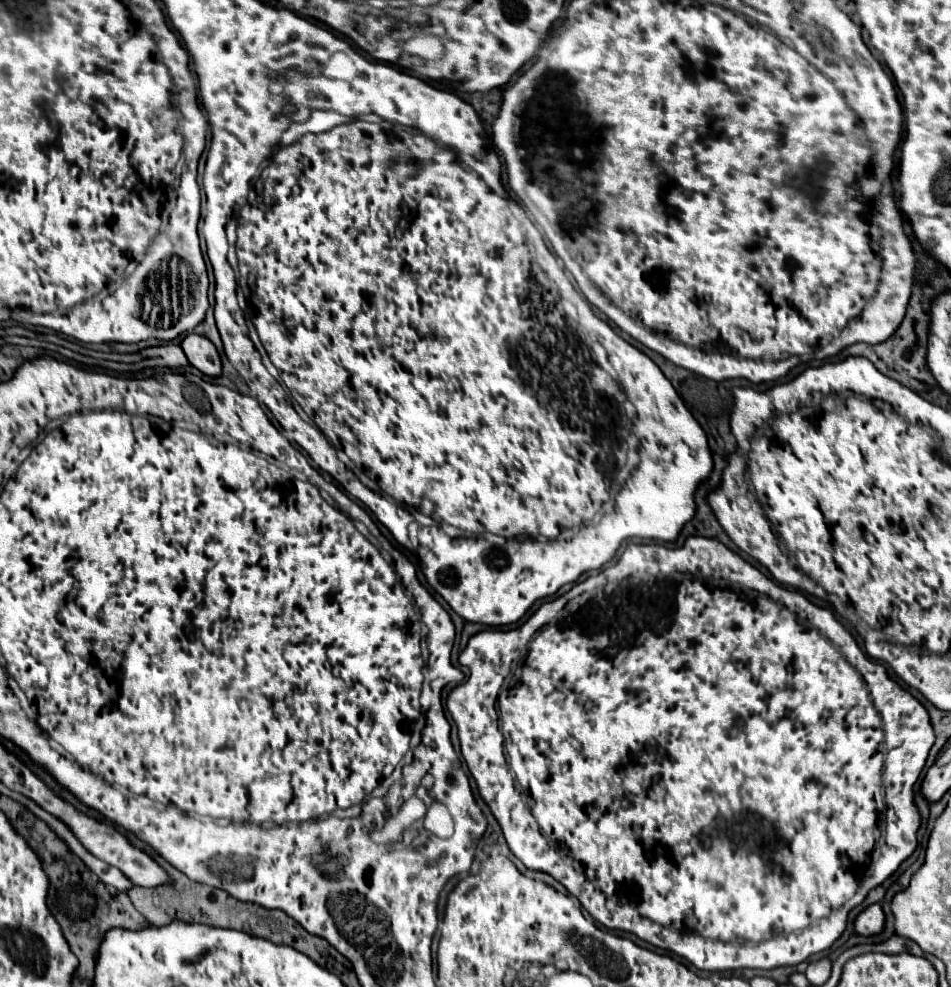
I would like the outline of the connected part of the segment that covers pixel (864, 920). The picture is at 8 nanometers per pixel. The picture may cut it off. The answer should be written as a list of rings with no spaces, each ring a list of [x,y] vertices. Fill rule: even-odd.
[[[875,903],[875,905],[869,905],[865,911],[859,913],[859,917],[853,923],[853,929],[857,935],[869,937],[869,935],[881,933],[883,923],[885,923],[885,915],[881,911],[881,905]]]

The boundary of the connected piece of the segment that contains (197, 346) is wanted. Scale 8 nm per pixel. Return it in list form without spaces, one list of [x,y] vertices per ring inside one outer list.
[[[187,335],[181,343],[189,363],[197,367],[203,375],[217,377],[221,375],[221,357],[215,349],[215,345],[203,337],[203,335]]]

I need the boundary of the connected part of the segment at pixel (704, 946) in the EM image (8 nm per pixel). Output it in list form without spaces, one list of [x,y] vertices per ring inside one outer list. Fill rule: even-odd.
[[[687,537],[685,545],[679,549],[671,549],[665,545],[629,545],[625,553],[621,555],[619,563],[615,567],[609,567],[587,581],[583,581],[583,589],[575,587],[567,591],[565,595],[557,597],[555,601],[547,601],[539,607],[537,613],[533,613],[523,625],[513,629],[485,629],[477,635],[473,635],[465,647],[465,651],[459,655],[459,663],[469,667],[469,679],[455,689],[451,689],[447,697],[447,709],[457,723],[459,729],[459,741],[461,741],[461,753],[467,761],[467,767],[477,783],[479,795],[489,805],[491,813],[495,815],[497,823],[501,825],[501,831],[507,839],[507,845],[511,853],[523,861],[527,869],[543,871],[555,877],[561,885],[567,887],[571,895],[575,895],[583,909],[603,927],[607,929],[621,929],[637,935],[639,939],[659,947],[673,951],[679,957],[685,957],[691,961],[697,969],[705,971],[725,971],[725,969],[773,969],[773,967],[787,967],[787,965],[799,965],[809,955],[819,953],[843,933],[847,923],[847,913],[859,905],[867,891],[881,885],[917,847],[917,829],[919,829],[919,811],[913,805],[913,785],[919,779],[925,761],[929,757],[929,749],[935,743],[935,733],[929,723],[927,709],[903,687],[899,687],[885,671],[881,663],[869,661],[851,633],[837,621],[833,611],[813,605],[809,599],[805,599],[799,591],[789,591],[767,579],[761,571],[757,571],[751,563],[747,563],[743,557],[727,549],[723,543],[707,537]]]

